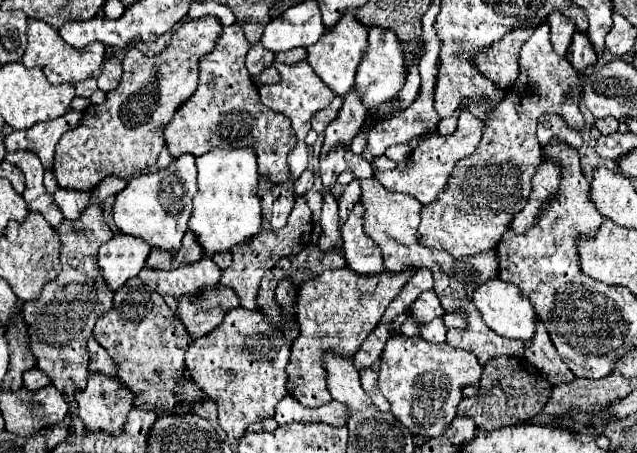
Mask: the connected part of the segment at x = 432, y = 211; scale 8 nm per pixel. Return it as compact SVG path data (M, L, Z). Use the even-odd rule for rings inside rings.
M542 23L536 27L534 35L524 43L520 51L520 75L514 83L506 99L500 103L500 107L492 113L492 119L484 123L484 135L474 151L472 157L462 159L456 165L456 171L452 173L452 179L448 181L448 187L440 193L440 199L428 203L422 207L422 223L418 227L418 241L430 249L448 251L452 257L466 257L466 255L478 255L486 253L496 247L500 235L504 229L512 223L514 215L524 207L528 195L530 195L530 177L534 175L536 167L542 163L540 159L540 143L536 139L536 121L542 113L560 113L566 123L574 129L584 127L584 117L576 103L576 71L574 67L556 51L552 51L550 43L550 27L548 23ZM572 93L570 99L564 95Z

